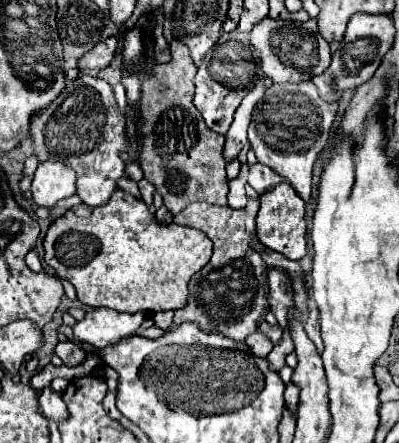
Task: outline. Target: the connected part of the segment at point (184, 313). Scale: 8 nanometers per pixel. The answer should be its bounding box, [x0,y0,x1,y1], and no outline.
[174,201,268,341]

